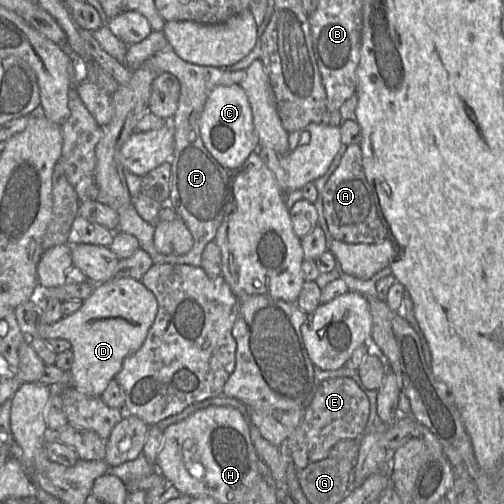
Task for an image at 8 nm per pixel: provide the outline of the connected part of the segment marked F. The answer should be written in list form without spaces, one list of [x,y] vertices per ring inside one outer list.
[[[167,48],[148,58],[144,64],[154,73],[170,73],[180,82],[181,95],[173,119],[175,148],[171,163],[170,204],[189,229],[192,248],[183,255],[164,255],[154,246],[156,225],[143,220],[133,203],[122,206],[117,212],[117,231],[130,234],[138,239],[140,249],[146,251],[154,264],[201,265],[205,246],[214,240],[216,232],[225,216],[228,202],[228,183],[231,169],[224,168],[206,149],[200,136],[200,119],[206,100],[211,91],[219,85],[240,84],[246,70],[229,71],[224,68],[200,66],[182,60],[173,49]]]

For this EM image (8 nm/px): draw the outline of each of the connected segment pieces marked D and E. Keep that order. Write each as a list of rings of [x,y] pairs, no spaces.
[[[114,277],[107,282],[95,285],[93,292],[83,301],[79,310],[69,316],[64,316],[54,324],[44,323],[43,307],[38,299],[31,299],[14,309],[19,328],[28,339],[64,339],[71,343],[71,350],[74,355],[72,368],[69,372],[71,384],[79,392],[93,397],[101,397],[109,382],[122,369],[125,359],[142,347],[149,329],[155,321],[157,312],[158,303],[154,293],[145,287],[141,280],[123,277]]]
[[[352,378],[324,380],[316,387],[299,425],[286,440],[296,468],[303,469],[327,458],[332,447],[340,440],[359,439],[366,430],[369,413],[369,399]]]

